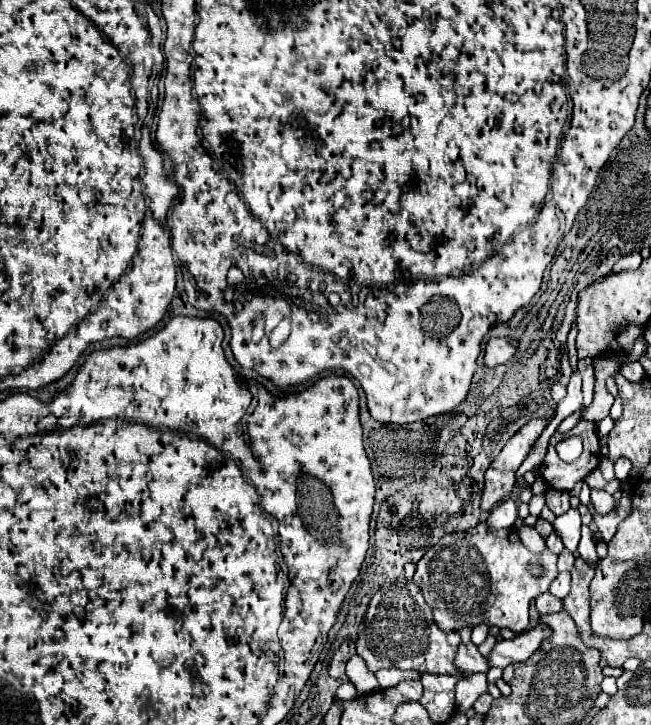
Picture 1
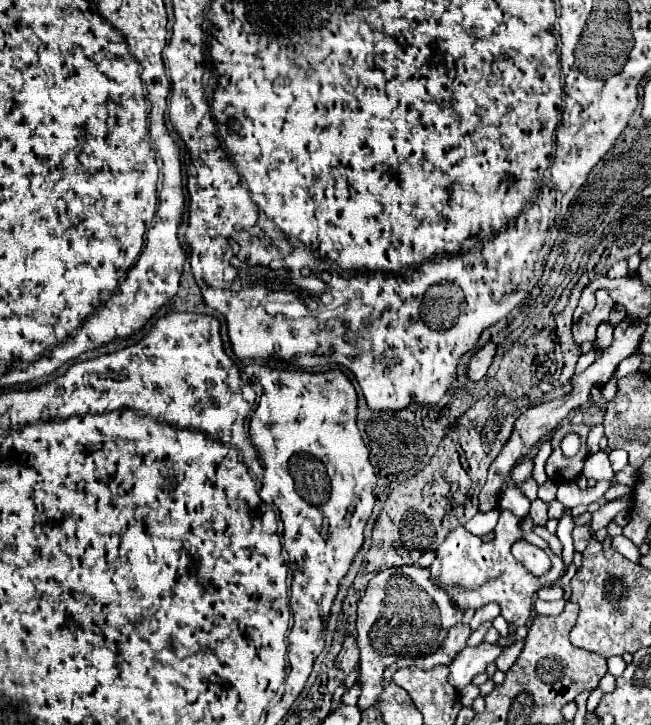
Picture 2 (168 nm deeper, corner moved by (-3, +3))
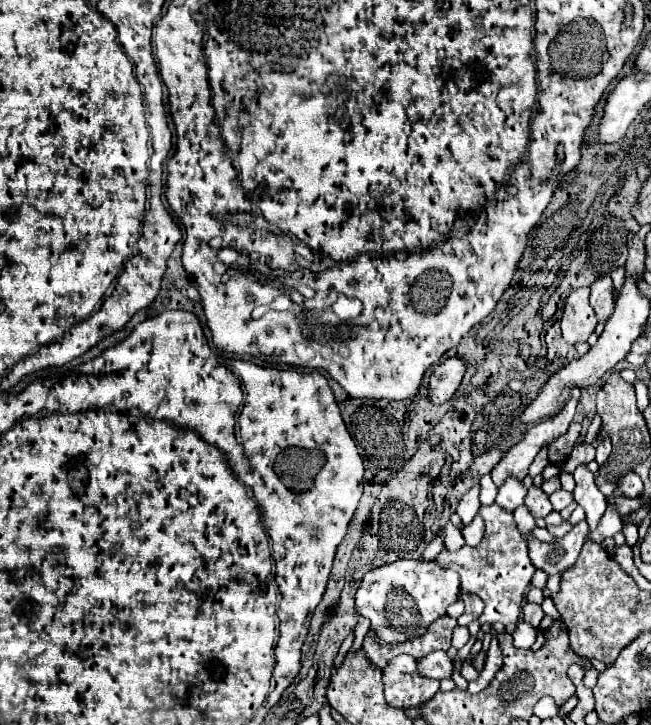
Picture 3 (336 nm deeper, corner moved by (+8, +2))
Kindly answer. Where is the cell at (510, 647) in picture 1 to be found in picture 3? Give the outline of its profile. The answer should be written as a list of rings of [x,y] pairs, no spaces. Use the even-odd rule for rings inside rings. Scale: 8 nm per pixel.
[[[442,650],[432,652],[432,654],[418,660],[418,670],[420,670],[420,676],[424,676],[424,678],[436,678],[436,680],[450,678],[452,668],[454,668],[452,660]]]

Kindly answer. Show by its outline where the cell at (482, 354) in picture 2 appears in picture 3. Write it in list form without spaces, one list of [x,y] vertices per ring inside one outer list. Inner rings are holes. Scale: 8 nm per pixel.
[[[448,358],[446,362],[438,364],[428,382],[428,400],[432,404],[442,404],[450,400],[462,382],[464,370],[466,364],[460,358]]]

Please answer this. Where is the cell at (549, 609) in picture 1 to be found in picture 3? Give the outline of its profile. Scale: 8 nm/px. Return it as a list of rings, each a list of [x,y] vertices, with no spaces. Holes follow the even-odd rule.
[[[526,602],[526,606],[522,608],[522,620],[524,620],[524,622],[528,622],[530,626],[538,628],[542,618],[544,618],[542,606],[540,606],[540,604],[530,604],[530,602]]]

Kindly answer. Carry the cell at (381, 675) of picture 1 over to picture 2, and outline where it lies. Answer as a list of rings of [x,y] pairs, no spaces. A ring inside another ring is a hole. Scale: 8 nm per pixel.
[[[455,625],[449,631],[449,637],[445,639],[445,643],[441,645],[441,649],[437,653],[431,653],[427,657],[415,657],[415,659],[401,659],[393,665],[389,665],[385,669],[385,681],[389,681],[393,677],[393,673],[401,667],[419,667],[419,669],[433,669],[435,665],[451,665],[451,659],[455,659],[455,655],[459,651],[463,651],[463,647],[467,647],[467,639],[471,635],[469,625]]]

